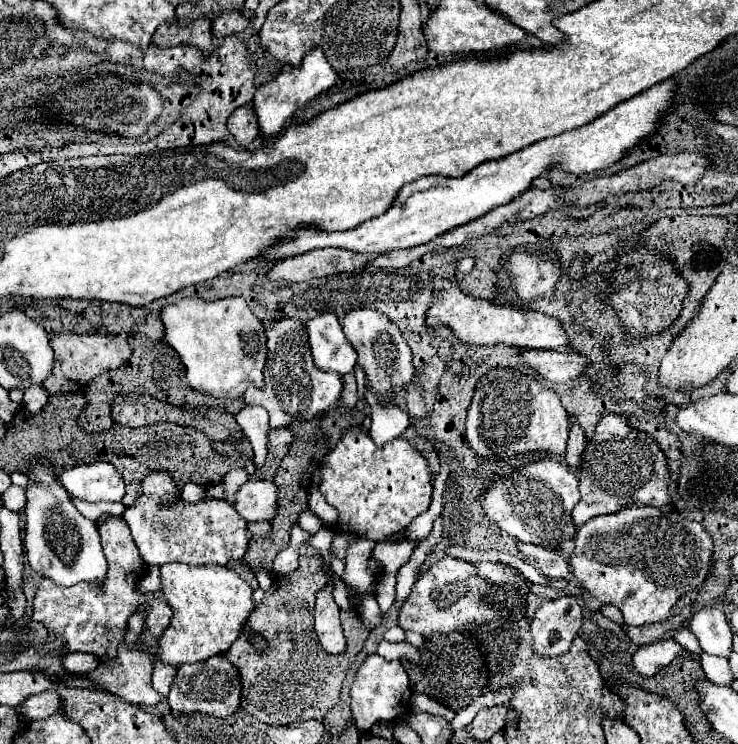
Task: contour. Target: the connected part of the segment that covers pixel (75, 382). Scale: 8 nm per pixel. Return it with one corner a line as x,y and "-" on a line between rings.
55,333
51,337
51,347
55,351
55,367
45,379
45,389
53,393
83,393
91,379
101,375
103,371
117,369
119,365
127,363
131,357
131,347
125,335
103,335
103,333

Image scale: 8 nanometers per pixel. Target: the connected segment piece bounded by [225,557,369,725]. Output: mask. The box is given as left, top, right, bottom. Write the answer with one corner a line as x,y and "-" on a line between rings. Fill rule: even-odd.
301,557
299,567
289,575
277,575
273,579
271,589
265,593
261,605
251,613
247,621
247,635
239,635
239,639
231,645
229,653
225,657
239,667
241,679
243,679
243,695
241,695
241,709
255,715
259,721
269,725
293,725
309,719
323,719
329,709
333,709
339,701
341,685
345,679
347,669
351,667
355,655
363,649
365,639
369,637
369,631
361,627
361,619
353,619
357,615
357,609
343,609
343,625
345,625
345,637
347,637
347,649
341,655
329,655
321,645
314,629
315,593
325,587
329,581
329,575
321,569
319,557
-
249,635
261,635
267,641
265,651
253,651

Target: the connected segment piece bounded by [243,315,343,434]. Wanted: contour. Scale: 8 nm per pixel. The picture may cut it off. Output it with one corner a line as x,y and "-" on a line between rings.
285,315
277,317
275,323
265,327
267,337
267,363
263,371
265,387
251,387
245,391
243,399
249,405
261,405
269,411
269,430
285,427
297,419
313,419
341,397
341,375
333,371
321,371
313,363
313,355
309,351
309,337
305,335
305,323
297,319
289,319

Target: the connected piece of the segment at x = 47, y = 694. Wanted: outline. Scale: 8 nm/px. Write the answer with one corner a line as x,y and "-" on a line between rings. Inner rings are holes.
43,691
43,693
27,697
17,707
17,713
35,721
35,719
45,719
45,717
55,715
61,709
61,705
63,705
63,699
57,691

